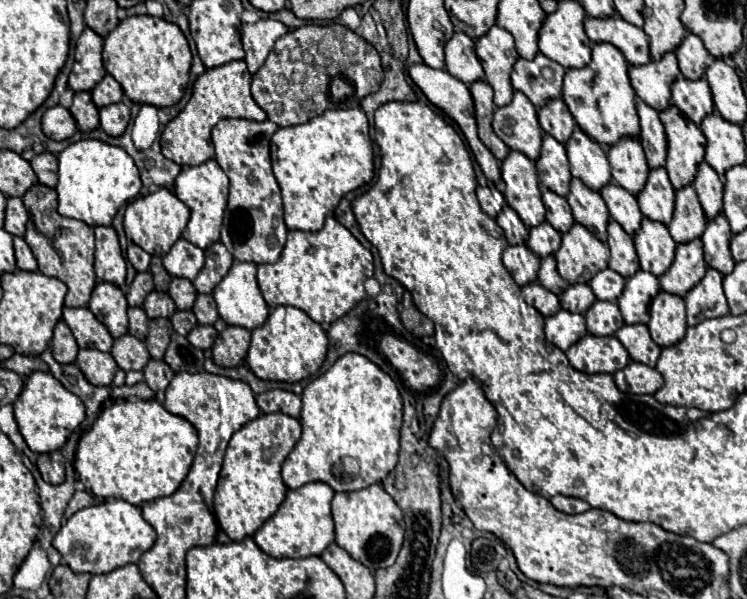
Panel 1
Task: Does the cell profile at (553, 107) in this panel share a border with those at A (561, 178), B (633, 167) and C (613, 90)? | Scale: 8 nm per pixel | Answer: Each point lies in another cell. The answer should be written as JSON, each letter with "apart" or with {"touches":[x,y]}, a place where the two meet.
{"A":{"touches":[554,137]},"B":"apart","C":{"touches":[569,111]}}

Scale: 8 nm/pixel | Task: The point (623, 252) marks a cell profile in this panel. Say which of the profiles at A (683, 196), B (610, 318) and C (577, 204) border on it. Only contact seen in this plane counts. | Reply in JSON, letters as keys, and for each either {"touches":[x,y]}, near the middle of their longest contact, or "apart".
{"A":"apart","B":"apart","C":{"touches":[606,230]}}

